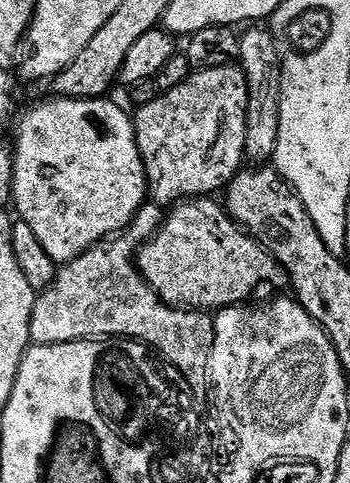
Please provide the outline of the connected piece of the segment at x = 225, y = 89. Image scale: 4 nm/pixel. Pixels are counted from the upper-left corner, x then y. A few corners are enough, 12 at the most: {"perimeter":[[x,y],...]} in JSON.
{"perimeter":[[195,70],[139,106],[159,205],[221,192],[244,165],[248,81]]}

